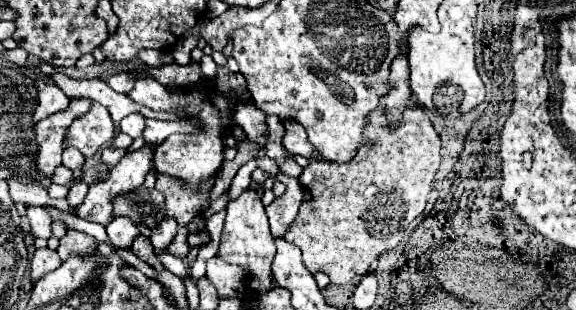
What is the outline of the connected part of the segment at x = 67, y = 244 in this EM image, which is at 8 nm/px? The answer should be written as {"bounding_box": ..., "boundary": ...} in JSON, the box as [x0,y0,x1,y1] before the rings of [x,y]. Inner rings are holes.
{"bounding_box":[58,229,96,261],"boundary":[[[68,229],[68,233],[60,239],[60,247],[58,247],[58,255],[62,261],[68,259],[68,255],[78,253],[78,255],[90,255],[96,249],[96,241],[80,231]]]}

